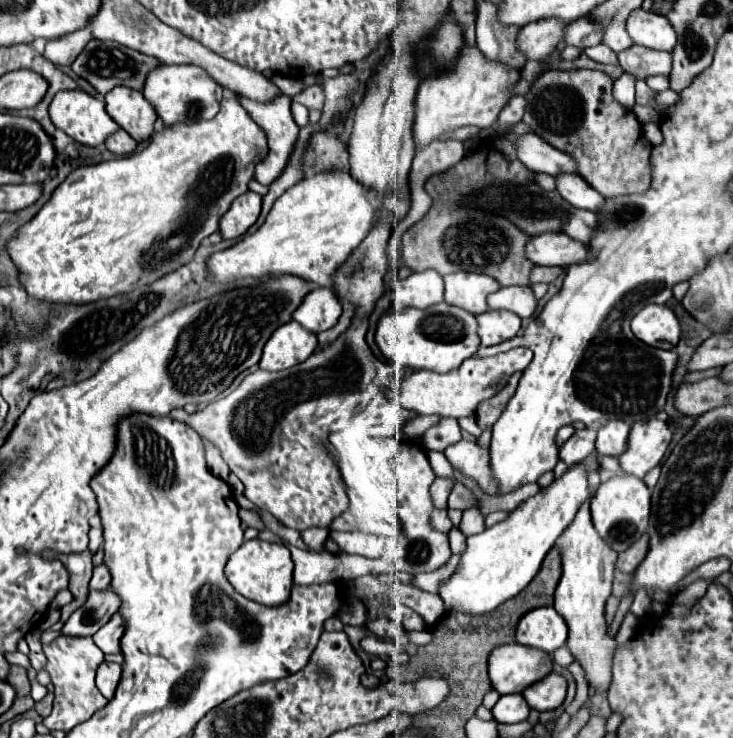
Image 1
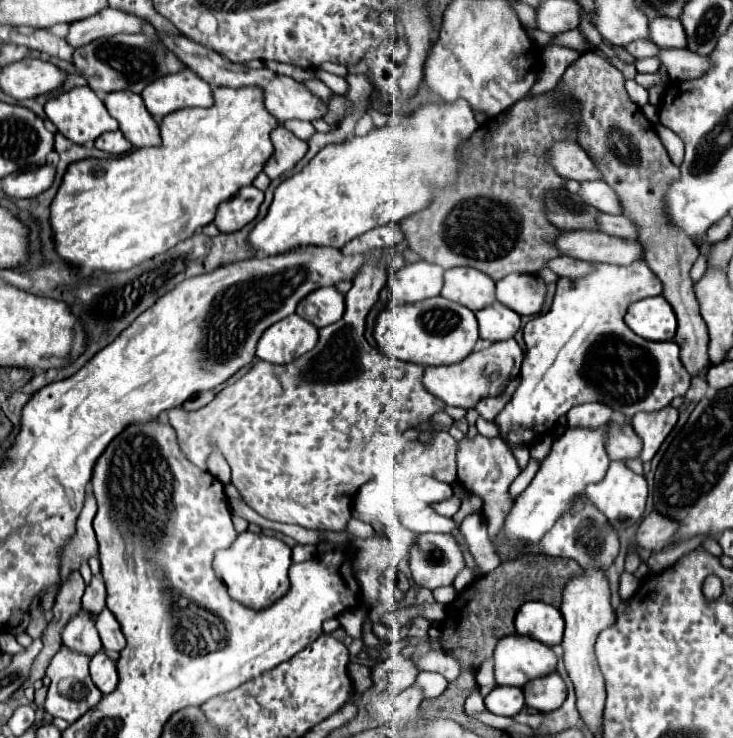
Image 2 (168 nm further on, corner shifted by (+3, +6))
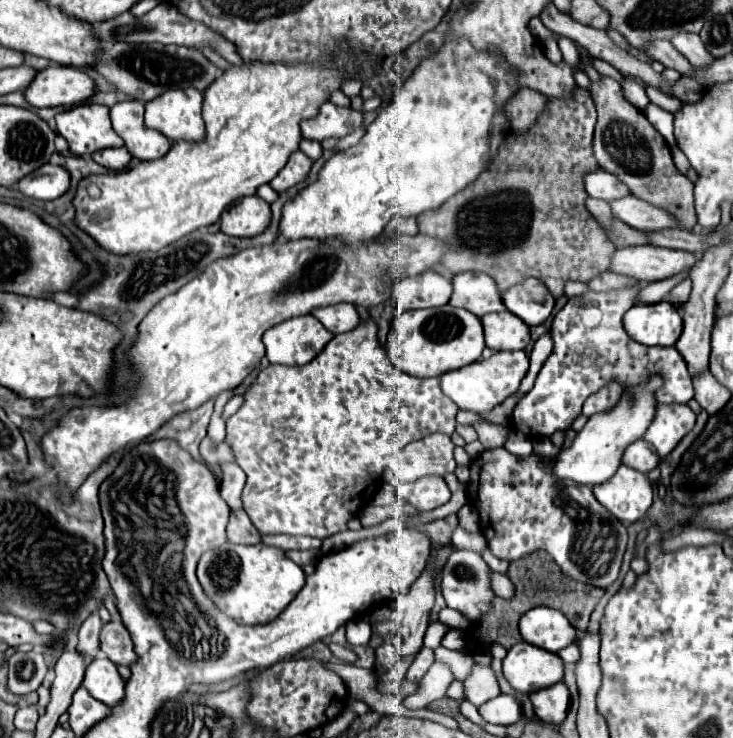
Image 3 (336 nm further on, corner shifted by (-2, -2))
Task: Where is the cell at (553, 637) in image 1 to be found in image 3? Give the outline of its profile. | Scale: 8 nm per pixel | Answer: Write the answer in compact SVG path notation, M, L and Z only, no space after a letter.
M545 606L523 614L519 630L525 642L549 652L559 652L577 638L577 630L569 624L569 620L559 610Z

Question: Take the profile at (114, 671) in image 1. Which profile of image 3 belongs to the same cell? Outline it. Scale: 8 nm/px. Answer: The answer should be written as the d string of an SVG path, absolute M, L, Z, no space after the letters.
M103 656L95 658L87 666L83 686L95 700L107 704L109 708L115 708L125 696L125 680L121 678L117 666Z

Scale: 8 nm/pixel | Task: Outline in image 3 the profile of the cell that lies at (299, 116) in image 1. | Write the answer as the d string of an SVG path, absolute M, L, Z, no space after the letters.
M301 140L299 150L301 150L307 158L311 158L313 162L315 162L317 158L321 158L321 154L323 154L321 144L319 144L319 142L313 142L313 140Z

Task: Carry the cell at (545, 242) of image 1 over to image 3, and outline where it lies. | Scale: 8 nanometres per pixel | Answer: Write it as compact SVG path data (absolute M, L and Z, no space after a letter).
M629 246L615 250L611 270L637 278L639 282L657 282L693 268L697 256L685 250L669 250L657 246Z

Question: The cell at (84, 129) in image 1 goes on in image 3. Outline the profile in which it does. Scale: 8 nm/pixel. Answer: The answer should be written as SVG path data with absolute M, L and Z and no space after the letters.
M81 104L55 116L57 132L69 142L69 152L83 156L103 148L121 148L123 140L115 134L109 120L109 108L99 104Z

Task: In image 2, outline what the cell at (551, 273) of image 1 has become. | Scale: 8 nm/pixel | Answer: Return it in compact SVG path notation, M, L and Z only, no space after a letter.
M558 256L552 262L546 264L554 274L558 276L568 276L568 278L580 278L592 270L592 264L584 260L576 260L570 256Z

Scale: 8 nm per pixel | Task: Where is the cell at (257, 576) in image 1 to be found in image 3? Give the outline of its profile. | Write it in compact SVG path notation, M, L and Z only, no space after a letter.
M225 542L201 556L197 578L213 604L237 624L267 624L277 618L297 596L305 582L305 572L279 548Z

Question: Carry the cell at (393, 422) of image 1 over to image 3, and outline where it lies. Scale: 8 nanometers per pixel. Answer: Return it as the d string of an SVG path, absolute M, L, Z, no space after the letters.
M369 320L367 324L359 324L355 330L351 330L347 334L333 336L333 340L325 346L325 350L321 354L317 354L317 358L313 358L313 362L307 362L305 366L271 364L269 368L261 370L261 374L257 376L257 380L245 392L243 406L227 420L227 444L233 450L235 462L247 474L247 484L245 484L243 494L241 494L243 510L247 512L249 520L253 522L253 526L261 534L313 536L313 538L321 538L323 540L327 536L343 532L343 530L347 530L347 520L351 516L355 516L359 508L363 508L365 504L369 504L369 500L375 496L375 492L379 488L379 476L377 476L377 468L375 468L375 466L379 466L377 462L387 462L387 456L403 450L409 442L415 442L417 438L425 438L425 436L435 434L435 432L443 432L443 434L451 436L455 432L455 424L457 424L455 422L457 410L459 408L451 402L451 398L447 398L441 392L439 378L413 378L413 376L397 370L389 362L385 350L381 348L381 344L377 340L377 326L375 326L373 320Z

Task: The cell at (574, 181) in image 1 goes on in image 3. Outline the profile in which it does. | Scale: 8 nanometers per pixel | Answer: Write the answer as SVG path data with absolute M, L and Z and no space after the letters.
M625 196L621 200L613 200L611 210L615 218L623 220L625 224L637 230L661 230L661 228L677 228L677 220L671 218L665 210L645 204L637 196Z

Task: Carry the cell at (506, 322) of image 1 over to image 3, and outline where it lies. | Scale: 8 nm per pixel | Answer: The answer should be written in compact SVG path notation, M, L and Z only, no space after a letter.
M511 312L485 314L481 318L485 344L491 350L523 350L529 344L529 326Z

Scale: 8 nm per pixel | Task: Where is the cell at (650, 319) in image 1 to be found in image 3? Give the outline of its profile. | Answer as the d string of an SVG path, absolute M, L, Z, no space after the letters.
M671 302L631 306L623 316L625 332L645 346L675 346L683 332L683 320Z

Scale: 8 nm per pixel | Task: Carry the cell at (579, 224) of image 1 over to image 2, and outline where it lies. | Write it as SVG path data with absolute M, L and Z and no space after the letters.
M600 212L594 220L596 230L608 234L608 236L618 236L618 238L636 238L636 228L632 226L632 222L628 218L624 218L622 214L612 216L612 214L604 214Z

